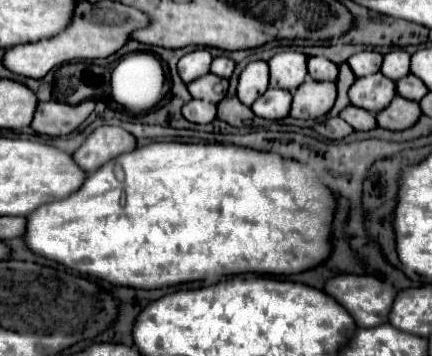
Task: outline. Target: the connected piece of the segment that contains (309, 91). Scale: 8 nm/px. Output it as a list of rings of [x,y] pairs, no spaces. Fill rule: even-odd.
[[[311,78],[303,82],[303,86],[297,88],[293,94],[293,106],[291,106],[291,116],[301,118],[301,120],[315,120],[325,116],[337,98],[337,88],[335,84],[319,84]]]

